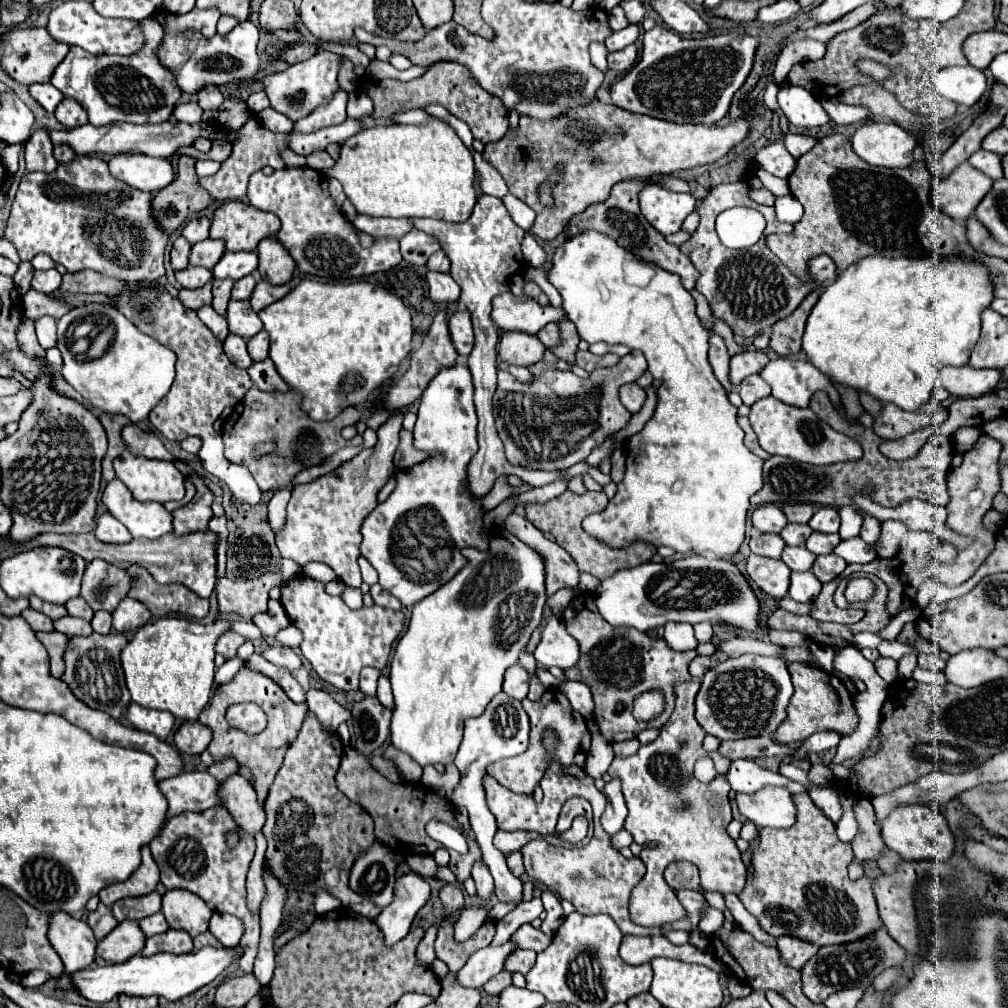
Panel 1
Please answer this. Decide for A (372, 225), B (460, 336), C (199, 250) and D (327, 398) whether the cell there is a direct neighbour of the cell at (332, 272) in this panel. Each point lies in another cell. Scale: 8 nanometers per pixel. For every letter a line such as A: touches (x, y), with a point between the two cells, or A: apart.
A: touches (387, 236)
B: apart
C: apart
D: touches (344, 279)

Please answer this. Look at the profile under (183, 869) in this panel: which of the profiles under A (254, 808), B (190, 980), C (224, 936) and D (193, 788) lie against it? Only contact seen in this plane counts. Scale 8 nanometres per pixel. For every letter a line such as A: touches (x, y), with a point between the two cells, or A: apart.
A: touches (236, 821)
B: touches (244, 949)
C: touches (235, 917)
D: touches (194, 811)

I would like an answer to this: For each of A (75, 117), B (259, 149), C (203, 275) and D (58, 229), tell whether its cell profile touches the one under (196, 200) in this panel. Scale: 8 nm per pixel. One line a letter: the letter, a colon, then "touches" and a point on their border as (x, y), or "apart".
A: apart
B: touches (206, 189)
C: apart
D: touches (155, 218)

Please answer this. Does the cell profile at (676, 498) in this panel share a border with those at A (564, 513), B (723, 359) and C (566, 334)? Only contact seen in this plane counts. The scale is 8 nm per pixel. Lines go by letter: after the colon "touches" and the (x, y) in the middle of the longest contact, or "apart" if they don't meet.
A: touches (601, 540)
B: touches (711, 366)
C: touches (574, 326)

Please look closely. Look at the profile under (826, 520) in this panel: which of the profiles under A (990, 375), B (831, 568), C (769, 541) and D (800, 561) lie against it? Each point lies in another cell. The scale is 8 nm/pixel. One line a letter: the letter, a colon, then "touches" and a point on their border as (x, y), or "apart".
A: apart
B: apart
C: apart
D: apart

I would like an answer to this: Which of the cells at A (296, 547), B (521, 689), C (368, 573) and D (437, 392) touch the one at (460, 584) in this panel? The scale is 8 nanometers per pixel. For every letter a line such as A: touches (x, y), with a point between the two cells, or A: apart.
A: apart
B: touches (504, 674)
C: apart
D: touches (459, 570)

